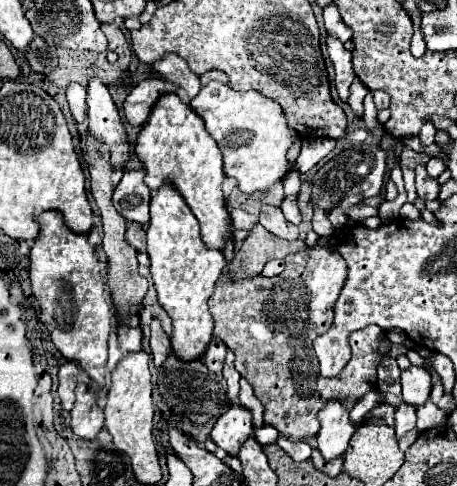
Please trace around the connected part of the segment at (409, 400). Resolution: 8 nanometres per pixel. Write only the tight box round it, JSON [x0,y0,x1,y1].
[400,366,432,406]

